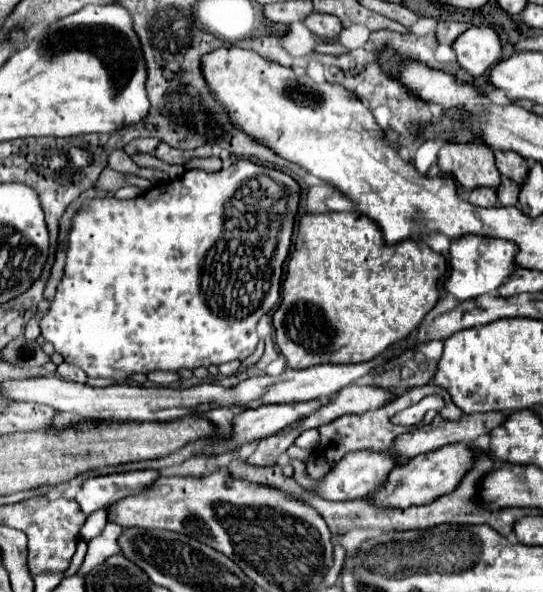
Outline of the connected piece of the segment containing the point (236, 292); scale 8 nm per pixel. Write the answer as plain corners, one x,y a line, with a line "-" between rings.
238,159
228,169
220,169
216,173
208,173
204,169
188,169
182,177
158,183
146,195
138,195
130,201
118,199
92,199
88,205
80,207
80,211
72,219
72,231
68,237
68,253
66,253
66,269
64,277
58,285
56,299
50,303
48,313
40,321
42,337
54,345
54,349
64,357
68,363
76,363
82,367
88,377
110,377
120,383
126,383
132,373
148,373
154,369
162,371
178,371
180,367
194,369
194,367
208,367
208,365
222,365
226,361
244,361
256,349
258,335
256,323
262,315
270,313
278,303
280,295
280,281
282,281
282,267
288,257
292,245
292,233
300,209
302,189
300,185
286,173
270,167
256,165
252,161

